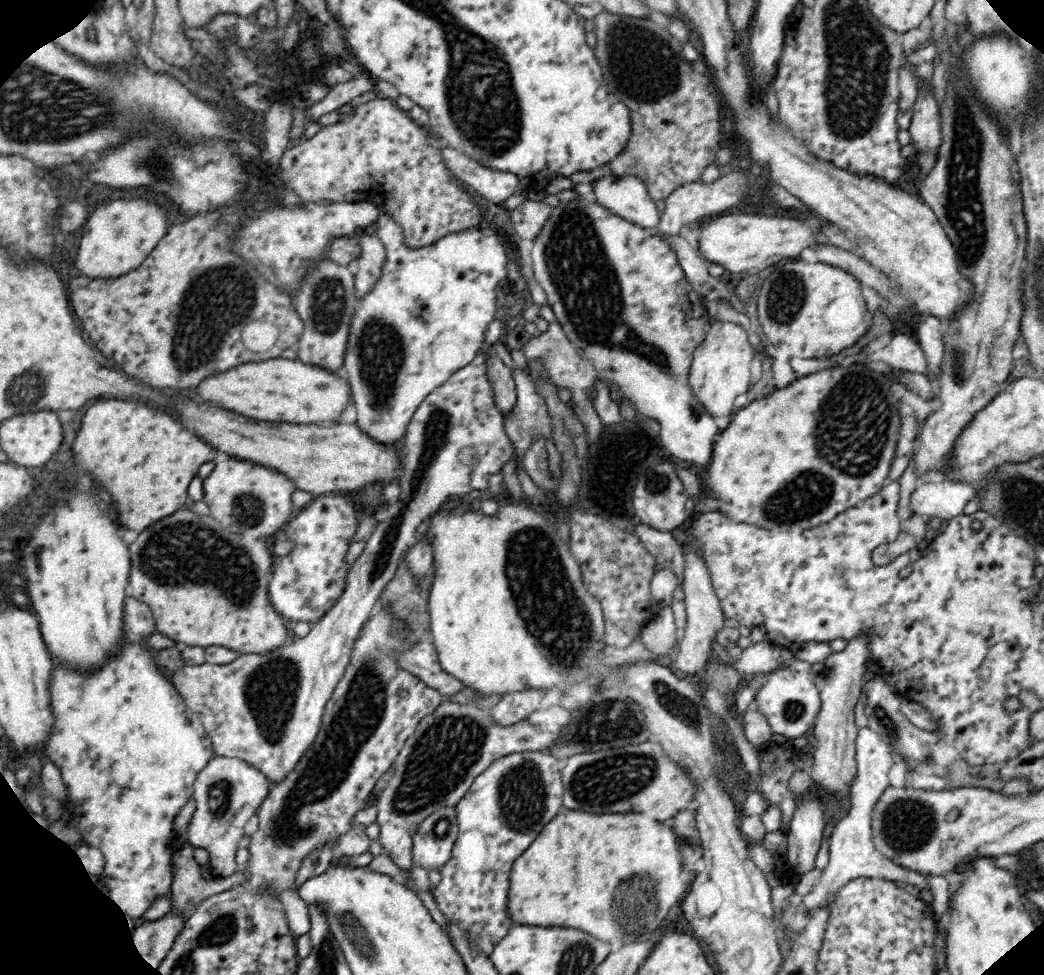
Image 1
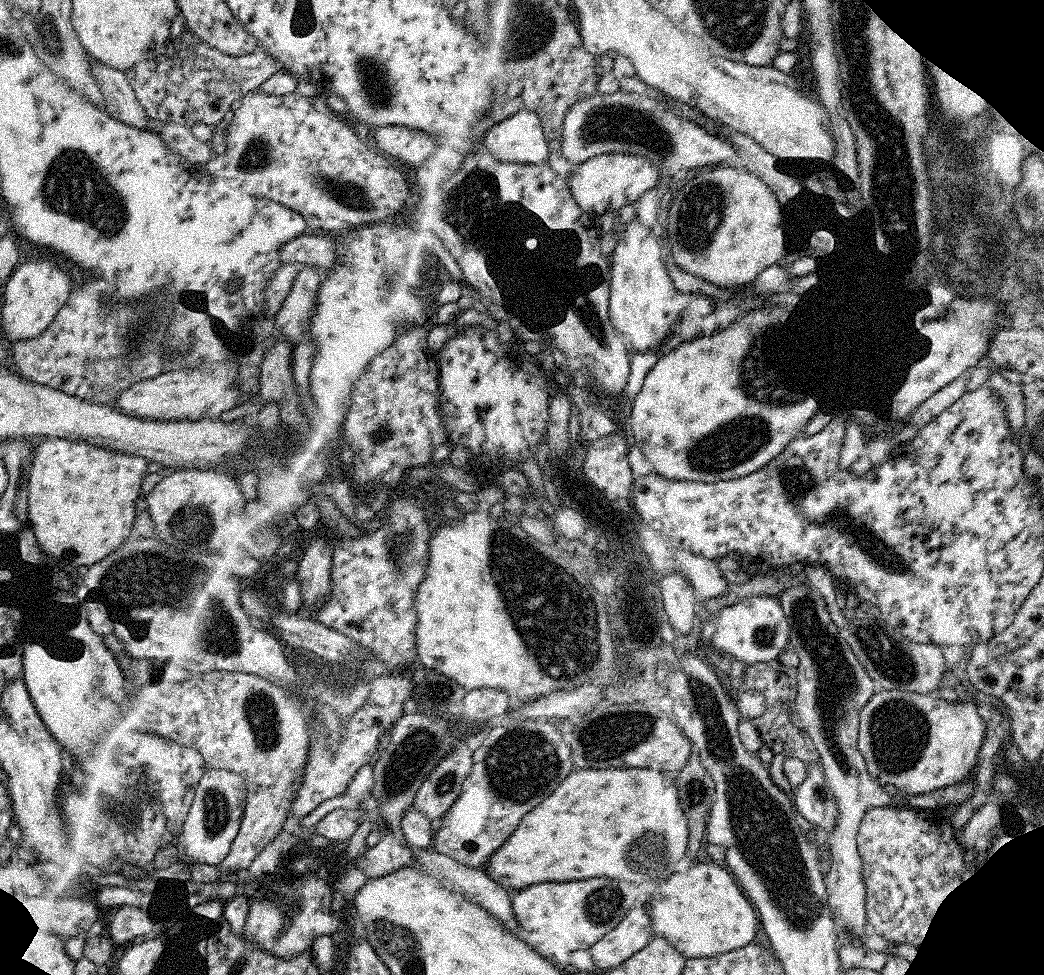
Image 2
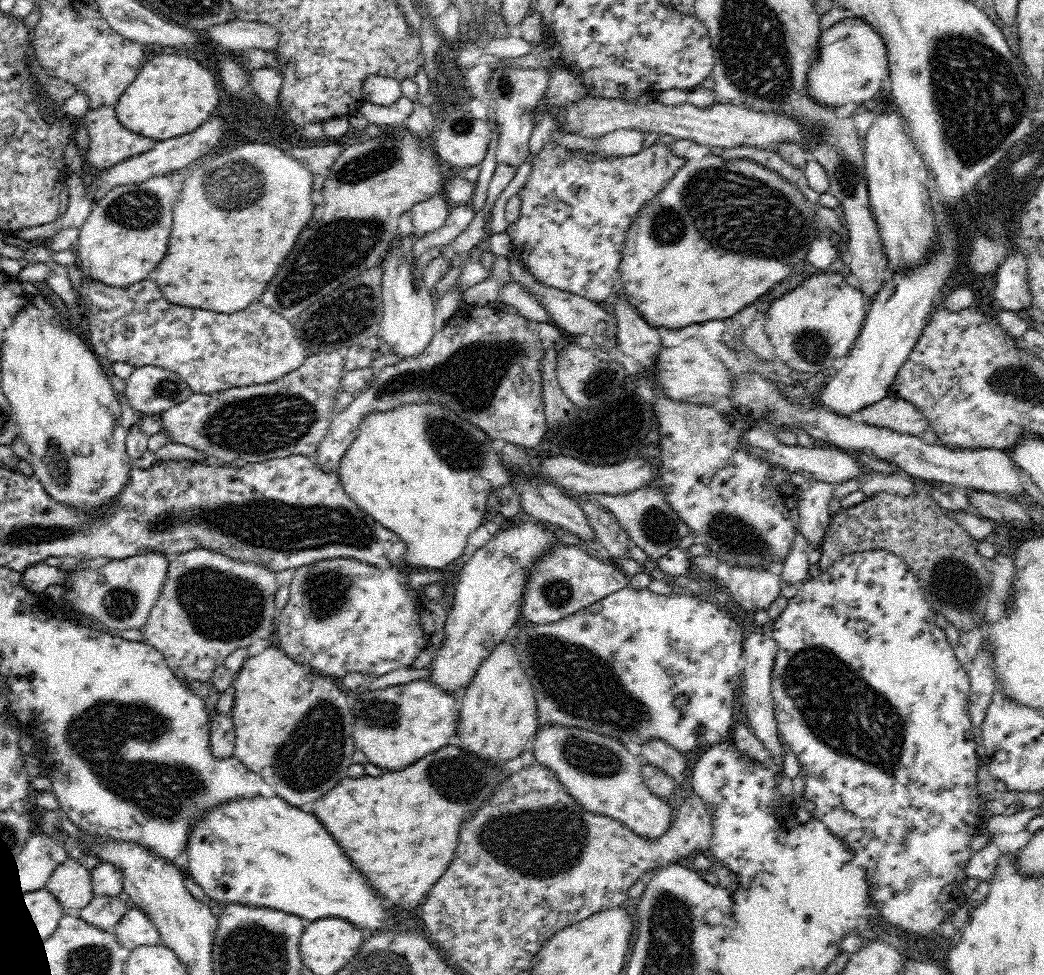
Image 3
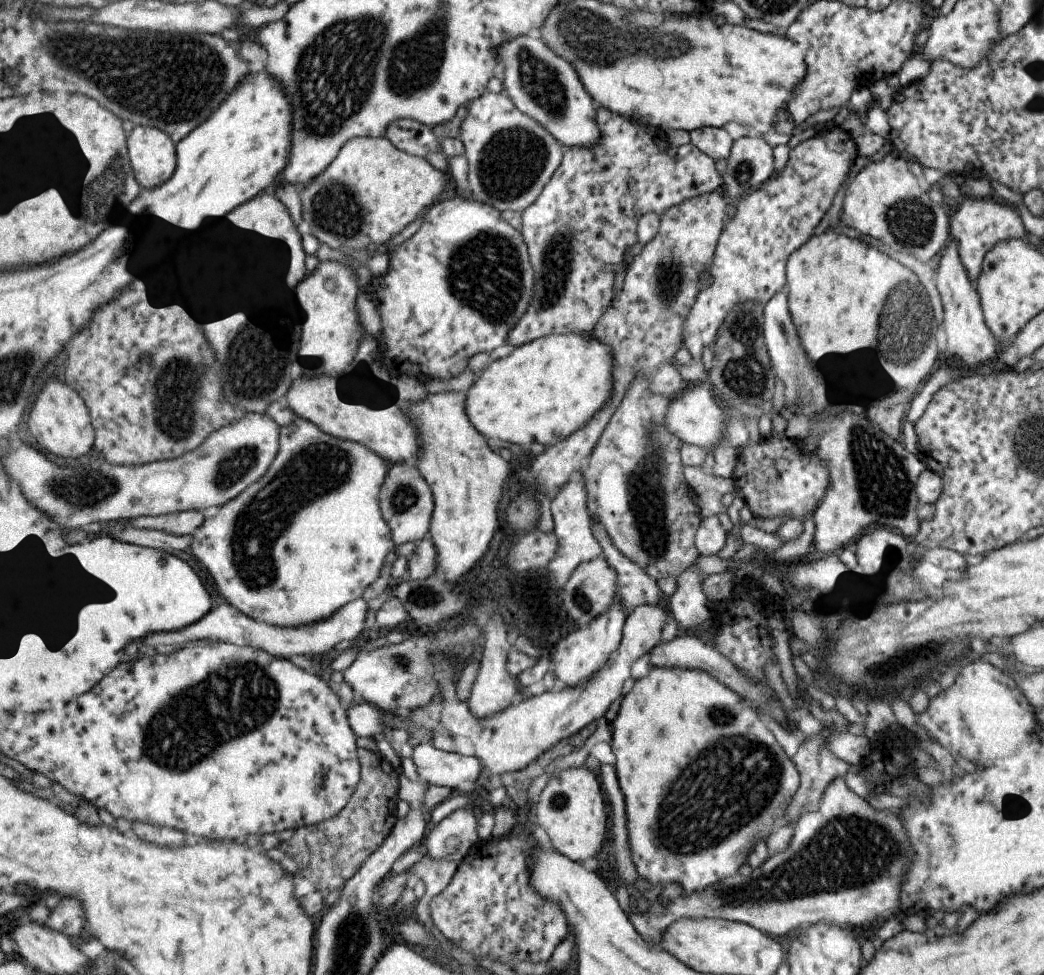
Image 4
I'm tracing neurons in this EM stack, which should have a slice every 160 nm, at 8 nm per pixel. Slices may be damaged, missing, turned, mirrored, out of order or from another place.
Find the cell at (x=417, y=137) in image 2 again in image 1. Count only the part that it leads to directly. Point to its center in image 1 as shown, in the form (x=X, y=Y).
(x=499, y=187)

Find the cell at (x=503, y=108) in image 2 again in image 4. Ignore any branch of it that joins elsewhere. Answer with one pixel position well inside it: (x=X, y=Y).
(x=326, y=855)

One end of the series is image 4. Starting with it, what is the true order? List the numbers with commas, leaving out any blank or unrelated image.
4, 3, 1, 2

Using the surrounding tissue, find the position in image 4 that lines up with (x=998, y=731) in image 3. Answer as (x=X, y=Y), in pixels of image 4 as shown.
(x=135, y=856)

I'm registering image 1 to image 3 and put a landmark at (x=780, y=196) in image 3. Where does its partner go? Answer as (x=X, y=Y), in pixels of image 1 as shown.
(x=901, y=403)

